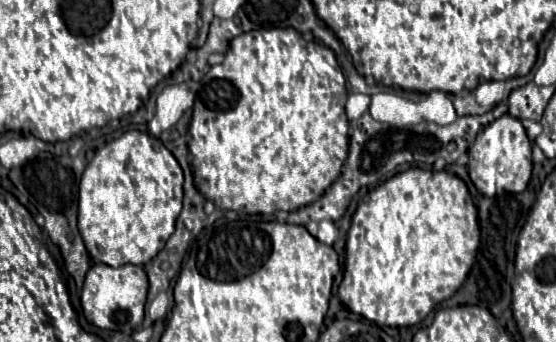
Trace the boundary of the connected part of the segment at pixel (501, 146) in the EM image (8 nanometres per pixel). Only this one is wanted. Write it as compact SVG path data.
M505 114L483 128L477 140L469 146L469 176L479 192L485 196L497 196L501 192L523 192L532 174L532 142L527 138L523 124Z

